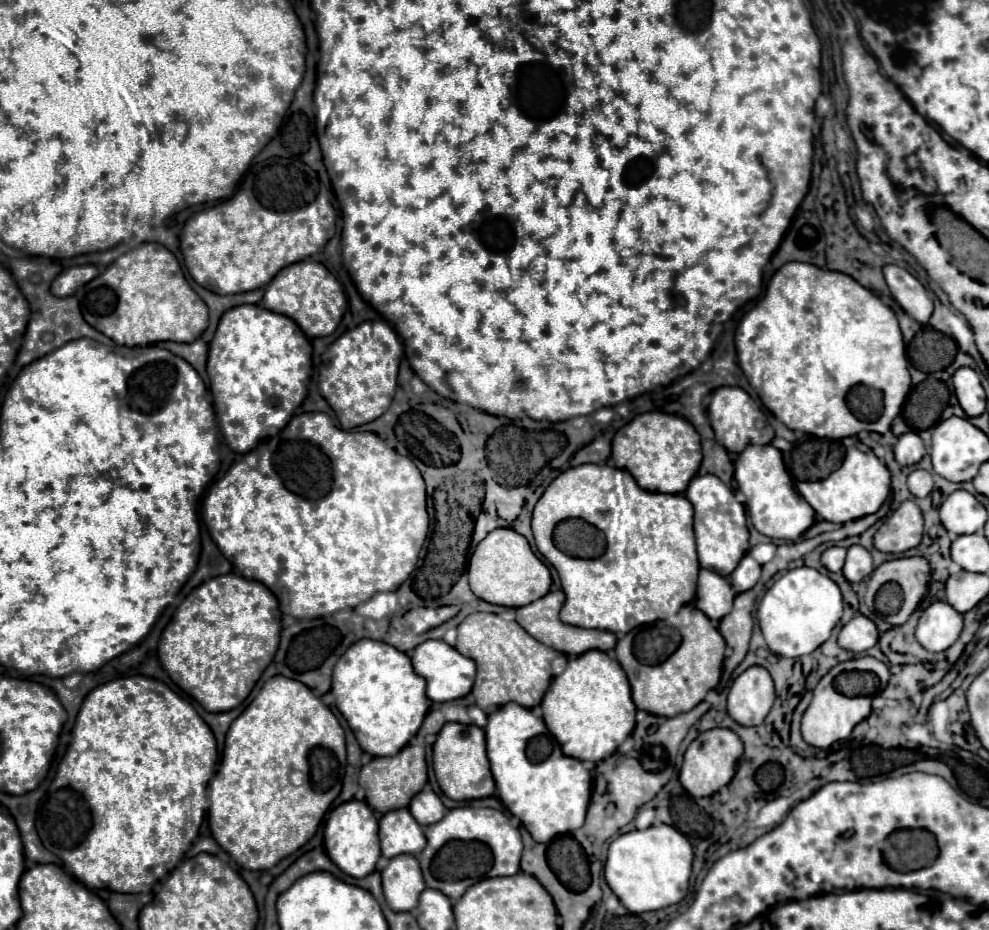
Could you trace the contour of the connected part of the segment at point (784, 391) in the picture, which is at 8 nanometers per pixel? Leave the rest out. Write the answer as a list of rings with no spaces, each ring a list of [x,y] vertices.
[[[785,263],[771,277],[765,297],[757,301],[757,305],[743,317],[741,325],[737,327],[735,345],[739,367],[743,369],[751,387],[757,391],[763,405],[789,429],[811,433],[815,437],[843,439],[857,435],[863,429],[877,433],[889,431],[891,421],[901,413],[912,388],[907,369],[909,360],[906,344],[903,343],[895,313],[853,277],[839,271],[821,269],[811,263]]]

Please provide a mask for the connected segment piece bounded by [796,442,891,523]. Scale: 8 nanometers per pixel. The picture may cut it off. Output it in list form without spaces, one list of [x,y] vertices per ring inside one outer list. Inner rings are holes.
[[[860,442],[849,444],[839,469],[831,477],[817,481],[797,482],[796,488],[801,497],[815,509],[815,513],[831,523],[847,523],[865,515],[875,513],[889,495],[889,471],[883,461],[875,457],[870,448]]]

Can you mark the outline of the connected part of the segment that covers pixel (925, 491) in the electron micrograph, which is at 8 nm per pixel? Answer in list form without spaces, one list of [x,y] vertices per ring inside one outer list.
[[[925,469],[911,471],[909,477],[907,477],[907,483],[909,483],[909,491],[915,497],[927,497],[931,493],[931,489],[933,489],[933,477]]]

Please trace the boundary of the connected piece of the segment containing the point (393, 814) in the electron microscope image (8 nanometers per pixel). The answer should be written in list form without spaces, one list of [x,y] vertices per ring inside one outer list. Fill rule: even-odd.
[[[409,809],[387,811],[378,821],[381,853],[385,857],[395,857],[401,853],[419,855],[427,843],[423,827],[411,817]]]

